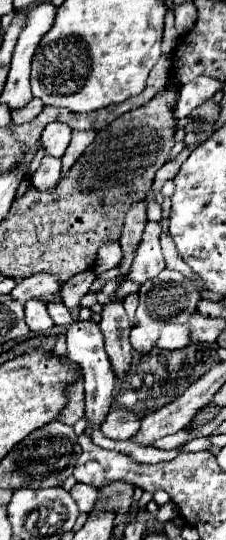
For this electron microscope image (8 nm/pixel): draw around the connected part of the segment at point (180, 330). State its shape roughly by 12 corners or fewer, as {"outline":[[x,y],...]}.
{"outline":[[174,322],[162,326],[158,348],[178,350],[190,344],[190,328]]}

